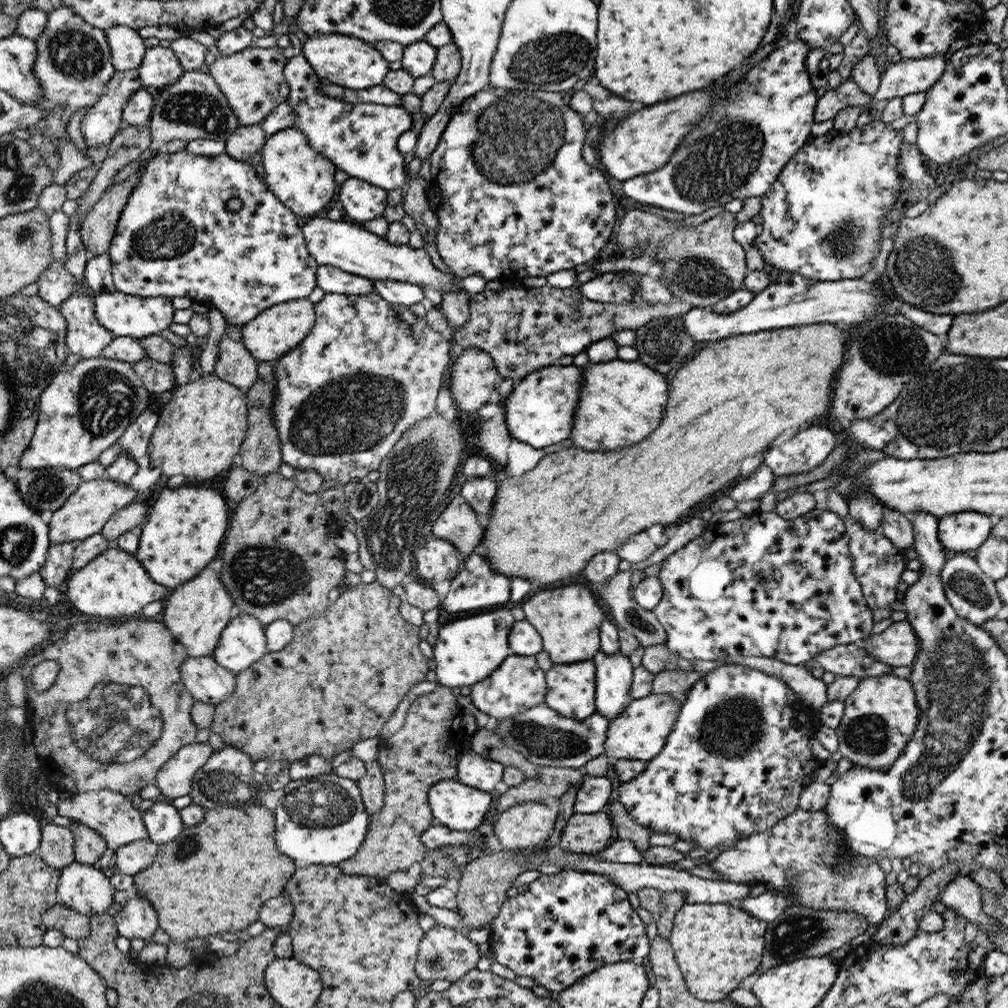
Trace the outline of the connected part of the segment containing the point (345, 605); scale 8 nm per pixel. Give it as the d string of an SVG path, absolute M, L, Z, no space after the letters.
M378 580L347 585L328 610L294 626L288 646L262 656L253 666L236 674L235 692L215 705L209 728L219 734L226 745L244 752L254 763L260 760L294 762L311 755L331 760L352 749L354 744L378 736L406 693L416 683L426 681L430 670L419 648L419 628L402 618L398 609L400 602L400 597Z

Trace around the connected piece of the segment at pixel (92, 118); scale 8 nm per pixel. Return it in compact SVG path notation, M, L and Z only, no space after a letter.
M137 68L117 71L106 86L106 94L82 117L80 130L88 147L103 145L117 135L123 124L122 110L130 96L144 88Z

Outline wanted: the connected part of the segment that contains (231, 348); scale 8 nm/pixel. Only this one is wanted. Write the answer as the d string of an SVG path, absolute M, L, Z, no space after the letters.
M223 335L218 344L218 359L212 374L240 388L250 388L258 380L258 361L244 346Z

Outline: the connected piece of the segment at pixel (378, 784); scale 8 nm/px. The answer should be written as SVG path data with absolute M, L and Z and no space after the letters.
M374 760L365 764L366 774L356 781L361 789L362 800L365 801L366 812L370 818L374 813L378 813L384 805L384 779L380 772L379 762Z

